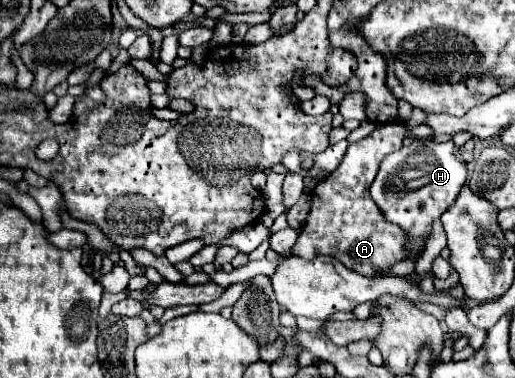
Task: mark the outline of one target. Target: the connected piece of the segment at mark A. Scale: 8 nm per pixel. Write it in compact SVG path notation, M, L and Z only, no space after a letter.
M401 122L377 124L375 130L363 140L349 144L345 158L325 180L321 180L311 192L311 210L305 226L293 246L293 254L299 258L315 258L319 254L333 256L347 268L363 274L375 276L377 270L389 268L403 258L405 234L399 226L389 224L381 210L373 204L369 196L369 186L379 170L379 162L385 154L395 152L405 138L405 126Z

